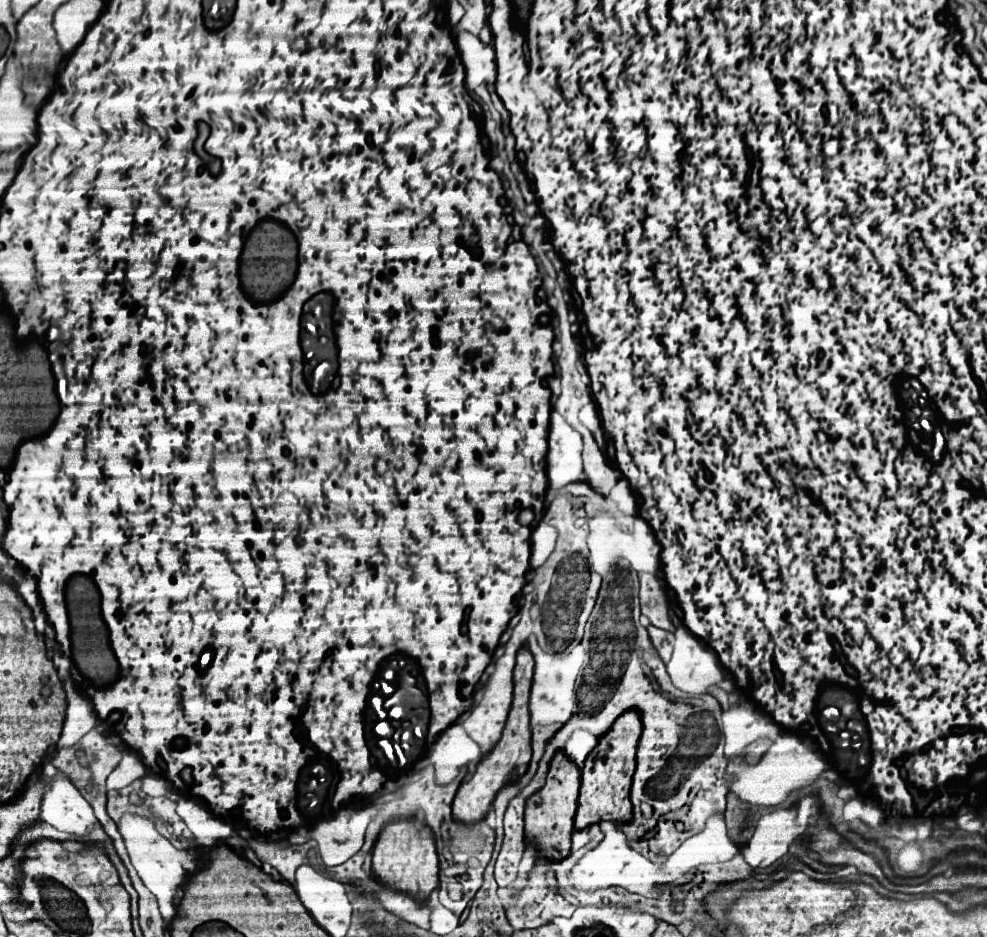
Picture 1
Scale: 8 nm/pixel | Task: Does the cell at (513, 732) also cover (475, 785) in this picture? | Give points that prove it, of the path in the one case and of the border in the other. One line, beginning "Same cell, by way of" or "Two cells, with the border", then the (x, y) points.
Same cell, by way of (493, 760)

